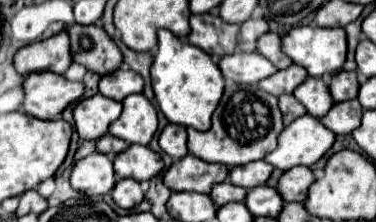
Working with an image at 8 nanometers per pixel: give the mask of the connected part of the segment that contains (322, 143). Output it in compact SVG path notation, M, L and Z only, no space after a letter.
M302 115L284 127L278 137L278 147L266 155L266 163L288 171L294 165L314 165L334 143L334 133L328 131L316 117Z

